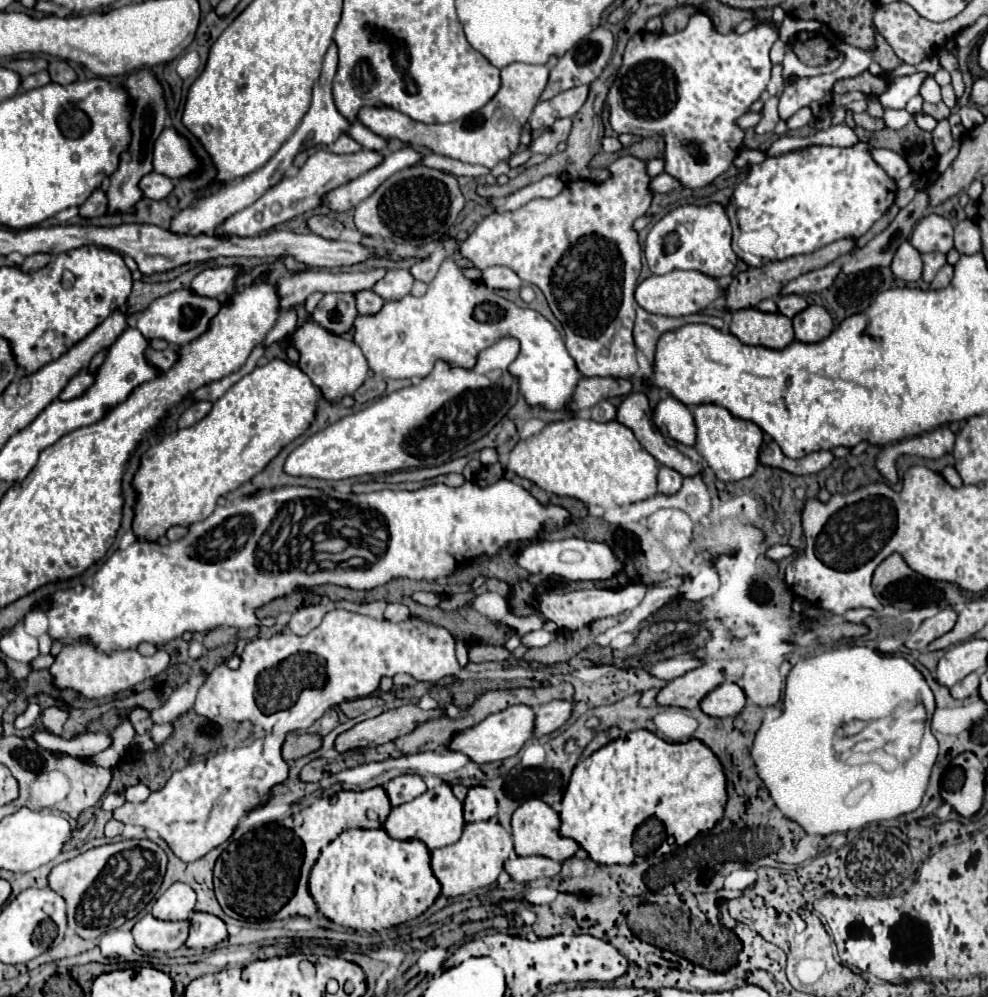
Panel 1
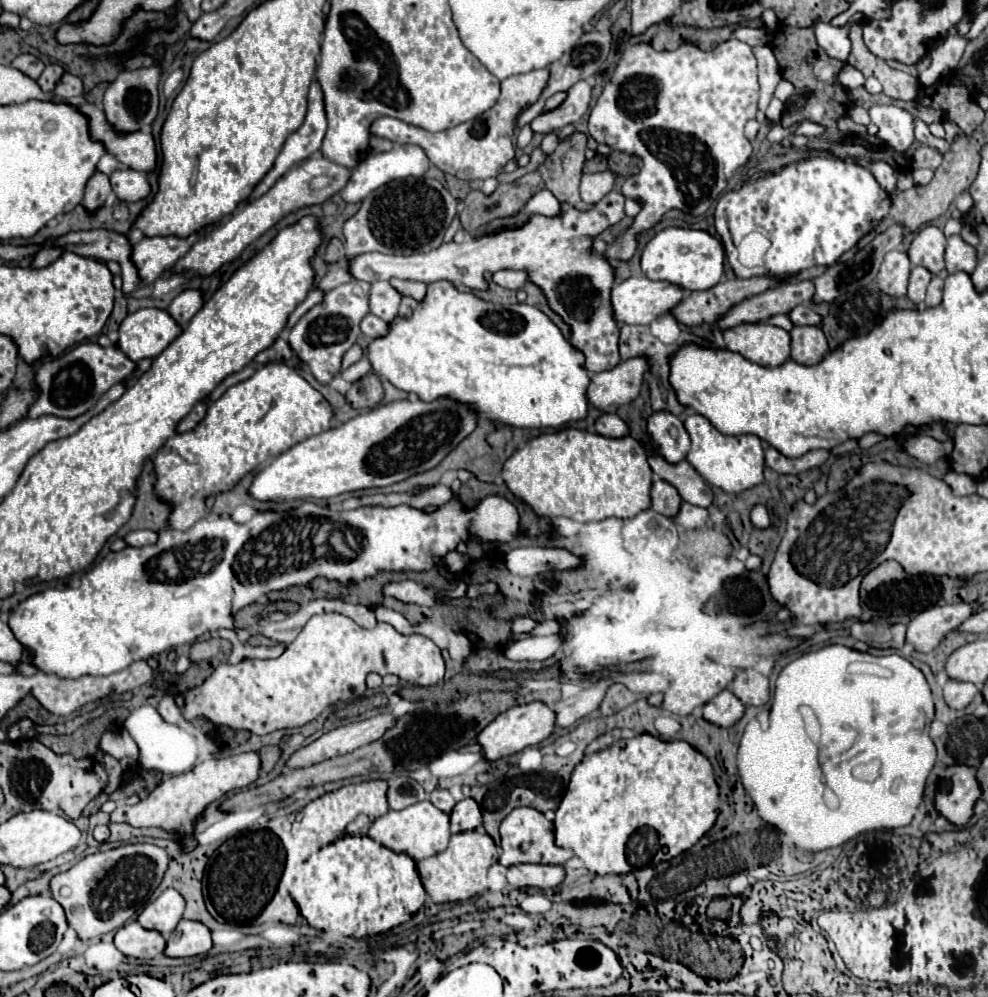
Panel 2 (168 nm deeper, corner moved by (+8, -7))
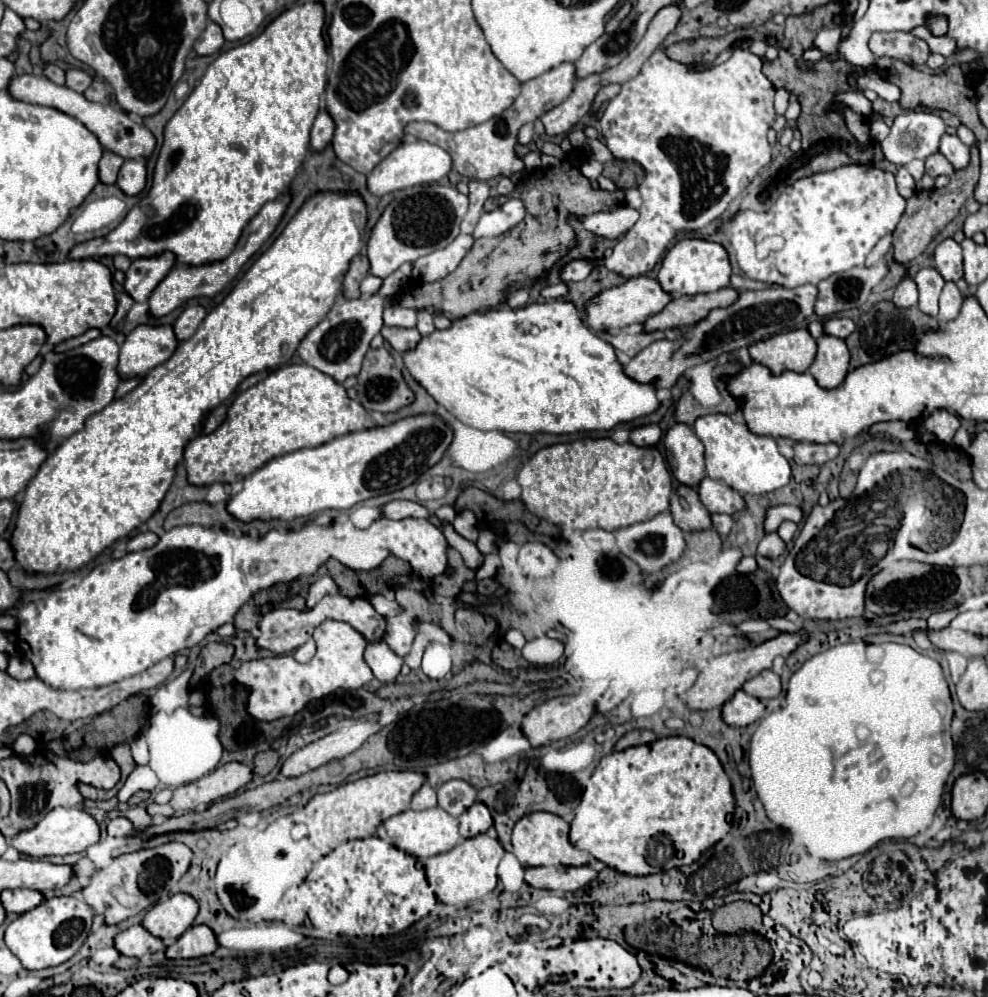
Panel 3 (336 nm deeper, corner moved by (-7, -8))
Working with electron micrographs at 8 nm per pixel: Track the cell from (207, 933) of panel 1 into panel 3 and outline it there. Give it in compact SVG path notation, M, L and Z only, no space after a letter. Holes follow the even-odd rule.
M193 925L177 939L177 943L165 943L165 946L169 959L191 959L215 953L219 943L211 927Z

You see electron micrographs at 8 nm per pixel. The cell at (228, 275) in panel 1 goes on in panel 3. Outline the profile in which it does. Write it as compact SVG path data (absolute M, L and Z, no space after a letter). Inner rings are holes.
M189 305L189 307L177 317L177 321L175 321L175 325L173 325L177 339L179 339L179 341L189 339L189 337L195 333L197 325L205 319L205 315L207 315L205 307L201 307L201 305Z

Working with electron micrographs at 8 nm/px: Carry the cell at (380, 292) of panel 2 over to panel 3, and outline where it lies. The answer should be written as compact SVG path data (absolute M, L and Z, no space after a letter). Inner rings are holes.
M391 303L391 307L385 307L383 313L385 325L391 327L415 327L415 311L409 307L399 307L399 303Z

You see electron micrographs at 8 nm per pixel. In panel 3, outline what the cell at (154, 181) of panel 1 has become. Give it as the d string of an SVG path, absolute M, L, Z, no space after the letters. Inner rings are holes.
M143 158L129 159L123 163L117 187L123 189L125 195L139 195L147 187L147 167Z

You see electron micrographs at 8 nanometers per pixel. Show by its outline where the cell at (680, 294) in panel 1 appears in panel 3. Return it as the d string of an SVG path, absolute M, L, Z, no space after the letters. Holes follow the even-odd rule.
M647 275L633 277L619 287L603 291L599 297L595 297L587 305L587 325L593 331L601 331L603 327L613 331L613 329L621 329L621 327L627 327L631 323L637 323L637 321L643 323L643 319L647 319L647 315L655 315L655 311L663 311L663 307L671 299L673 299L673 295L663 291L655 279L651 279Z

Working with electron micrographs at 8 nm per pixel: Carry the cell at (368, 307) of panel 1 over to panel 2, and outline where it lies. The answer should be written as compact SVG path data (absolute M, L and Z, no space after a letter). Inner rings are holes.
M368 314L368 316L362 320L360 330L362 330L362 334L364 334L368 340L374 340L374 338L386 336L388 330L390 330L390 326L388 326L384 320L376 318L374 314Z

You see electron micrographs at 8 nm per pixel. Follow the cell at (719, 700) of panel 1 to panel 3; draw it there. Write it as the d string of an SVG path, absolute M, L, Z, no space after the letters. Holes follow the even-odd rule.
M741 689L733 695L733 699L729 699L721 707L723 721L729 723L731 727L747 727L755 723L763 713L765 713L765 705Z

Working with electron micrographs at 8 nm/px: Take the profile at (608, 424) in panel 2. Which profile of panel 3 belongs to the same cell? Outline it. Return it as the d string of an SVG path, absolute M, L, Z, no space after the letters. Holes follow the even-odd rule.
M651 423L651 425L637 427L637 429L633 429L631 435L629 435L631 443L637 445L637 447L655 445L655 443L659 441L659 437L661 437L661 429L659 429L659 425L653 425L653 423Z

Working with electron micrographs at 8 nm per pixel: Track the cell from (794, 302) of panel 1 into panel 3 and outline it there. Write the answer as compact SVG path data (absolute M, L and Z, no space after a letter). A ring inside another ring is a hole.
M831 317L831 319L823 321L823 329L827 335L845 339L849 333L855 331L855 323L851 319L845 319L845 317Z

